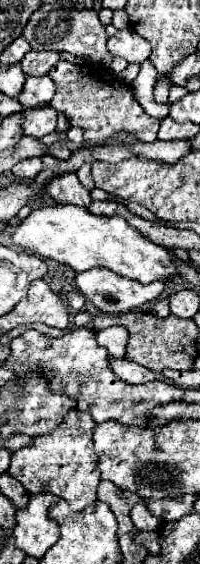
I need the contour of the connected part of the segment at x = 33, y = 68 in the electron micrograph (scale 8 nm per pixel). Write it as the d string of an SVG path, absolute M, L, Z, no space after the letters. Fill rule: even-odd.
M32 50L22 58L20 66L22 66L26 76L44 76L44 74L48 74L48 70L60 58L62 58L60 52L38 52L38 50Z

